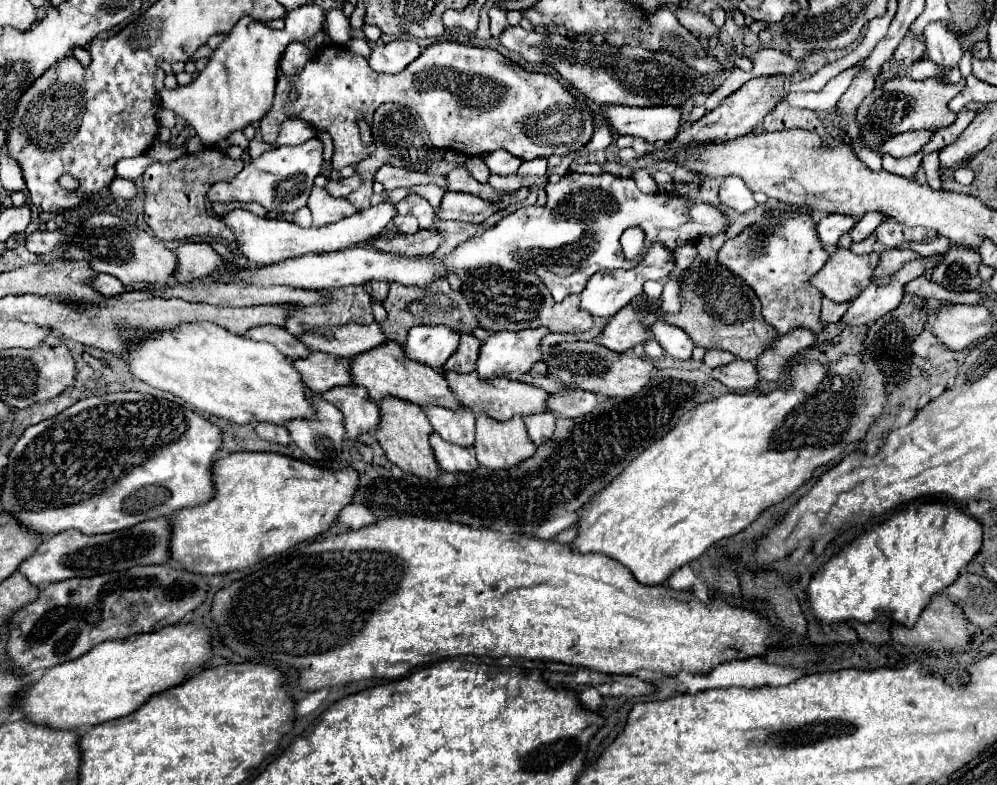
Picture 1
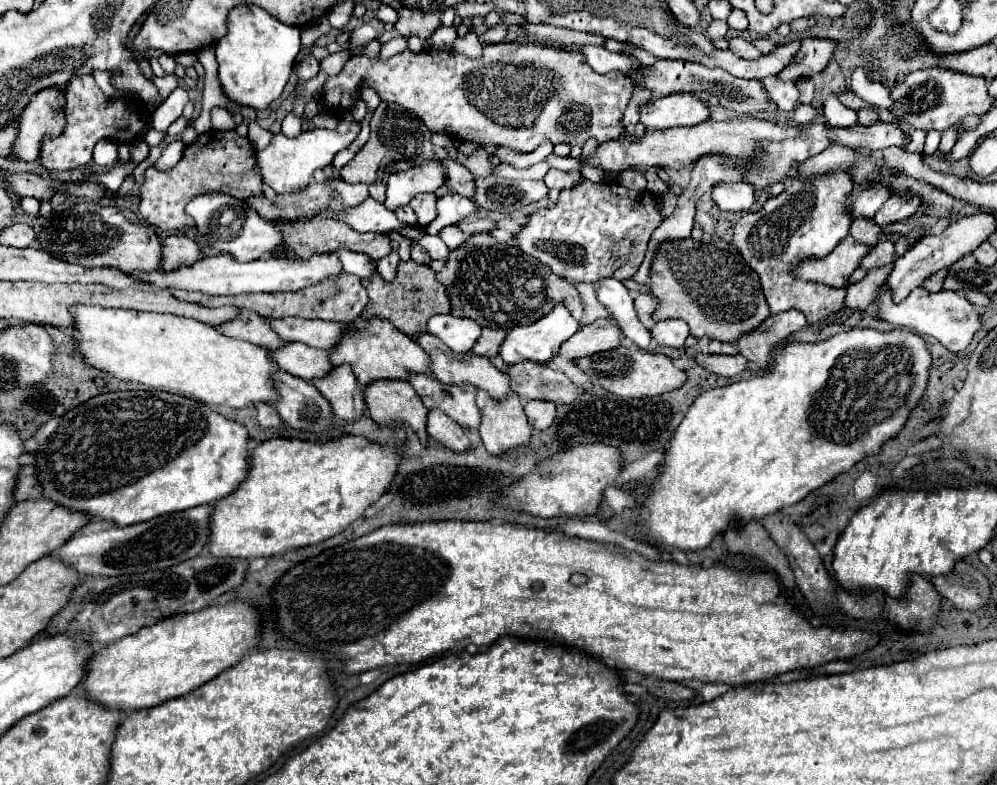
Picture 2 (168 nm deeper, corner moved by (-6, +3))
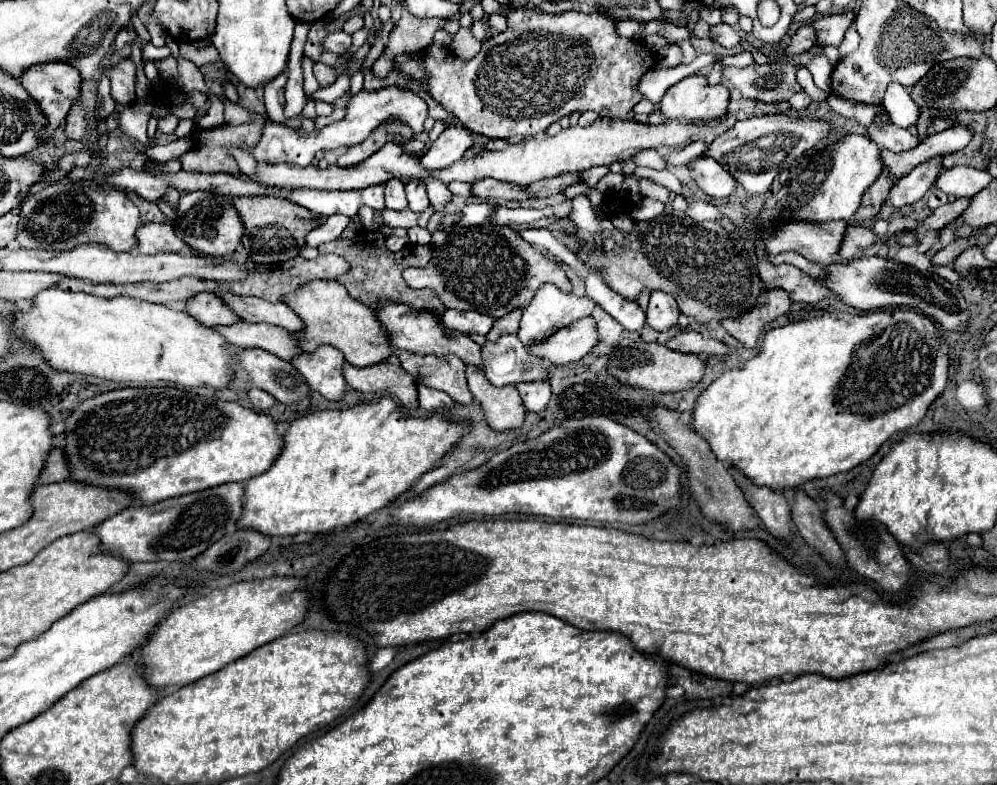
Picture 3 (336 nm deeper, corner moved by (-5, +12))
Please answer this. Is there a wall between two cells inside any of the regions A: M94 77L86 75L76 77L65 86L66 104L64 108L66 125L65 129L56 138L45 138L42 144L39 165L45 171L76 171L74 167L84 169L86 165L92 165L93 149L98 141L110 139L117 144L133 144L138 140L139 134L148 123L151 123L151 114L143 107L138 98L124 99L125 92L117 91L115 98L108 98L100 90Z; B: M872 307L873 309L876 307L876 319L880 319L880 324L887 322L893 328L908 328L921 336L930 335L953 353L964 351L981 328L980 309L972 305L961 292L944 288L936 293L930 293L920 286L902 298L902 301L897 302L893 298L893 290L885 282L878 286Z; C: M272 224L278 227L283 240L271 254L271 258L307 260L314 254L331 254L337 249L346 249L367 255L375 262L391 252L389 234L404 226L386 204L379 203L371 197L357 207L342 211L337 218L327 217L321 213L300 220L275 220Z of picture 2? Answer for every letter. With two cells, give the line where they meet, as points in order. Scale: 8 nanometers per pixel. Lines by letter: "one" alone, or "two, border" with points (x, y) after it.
A: one
B: one
C: two, border (336, 218), (342, 220), (358, 232), (371, 231), (388, 235)

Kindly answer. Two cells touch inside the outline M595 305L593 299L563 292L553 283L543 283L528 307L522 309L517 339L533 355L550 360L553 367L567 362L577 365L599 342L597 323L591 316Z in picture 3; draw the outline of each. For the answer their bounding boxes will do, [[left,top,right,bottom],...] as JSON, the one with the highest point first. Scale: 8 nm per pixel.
[[516,283,596,347],[528,316,599,367]]

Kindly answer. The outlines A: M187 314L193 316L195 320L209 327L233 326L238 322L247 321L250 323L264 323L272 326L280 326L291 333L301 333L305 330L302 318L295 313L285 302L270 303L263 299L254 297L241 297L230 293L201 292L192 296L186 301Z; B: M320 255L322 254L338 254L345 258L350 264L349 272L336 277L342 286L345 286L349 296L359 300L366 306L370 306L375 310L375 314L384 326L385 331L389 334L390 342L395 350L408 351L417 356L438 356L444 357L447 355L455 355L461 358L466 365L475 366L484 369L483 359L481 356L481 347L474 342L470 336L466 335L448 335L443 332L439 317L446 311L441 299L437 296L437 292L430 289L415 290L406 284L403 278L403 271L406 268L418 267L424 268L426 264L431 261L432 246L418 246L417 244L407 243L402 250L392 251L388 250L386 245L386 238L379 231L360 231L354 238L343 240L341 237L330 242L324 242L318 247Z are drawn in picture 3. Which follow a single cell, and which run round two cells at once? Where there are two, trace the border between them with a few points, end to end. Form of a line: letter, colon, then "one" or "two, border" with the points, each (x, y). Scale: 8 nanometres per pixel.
A: two, border (215, 293), (229, 306), (242, 320)
B: two, border (375, 310), (390, 301), (408, 305), (413, 309), (431, 311), (438, 317)

